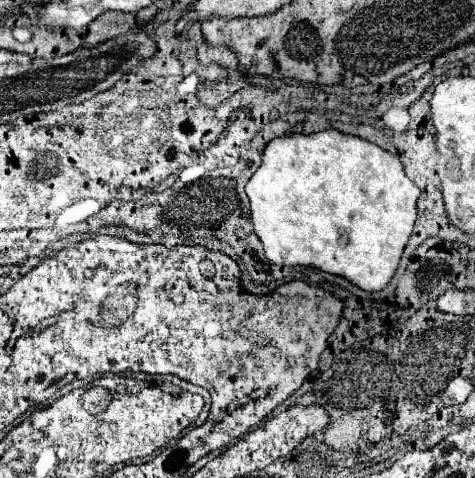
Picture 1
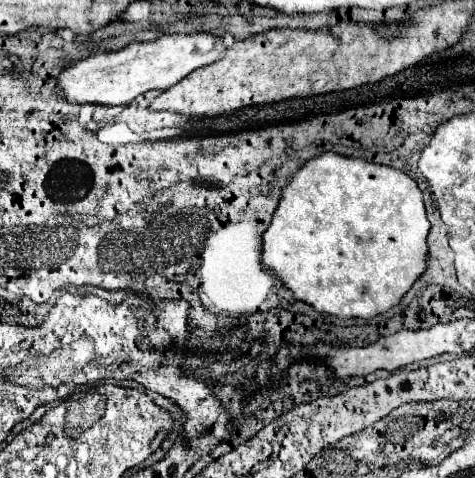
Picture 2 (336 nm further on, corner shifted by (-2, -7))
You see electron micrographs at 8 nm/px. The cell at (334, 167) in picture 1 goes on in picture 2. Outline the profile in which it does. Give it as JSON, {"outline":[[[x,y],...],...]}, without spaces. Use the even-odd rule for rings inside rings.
{"outline":[[[328,150],[304,162],[282,188],[272,222],[262,234],[262,264],[272,270],[298,300],[318,312],[340,318],[372,318],[396,306],[424,272],[428,230],[426,206],[414,178],[384,164]]]}

